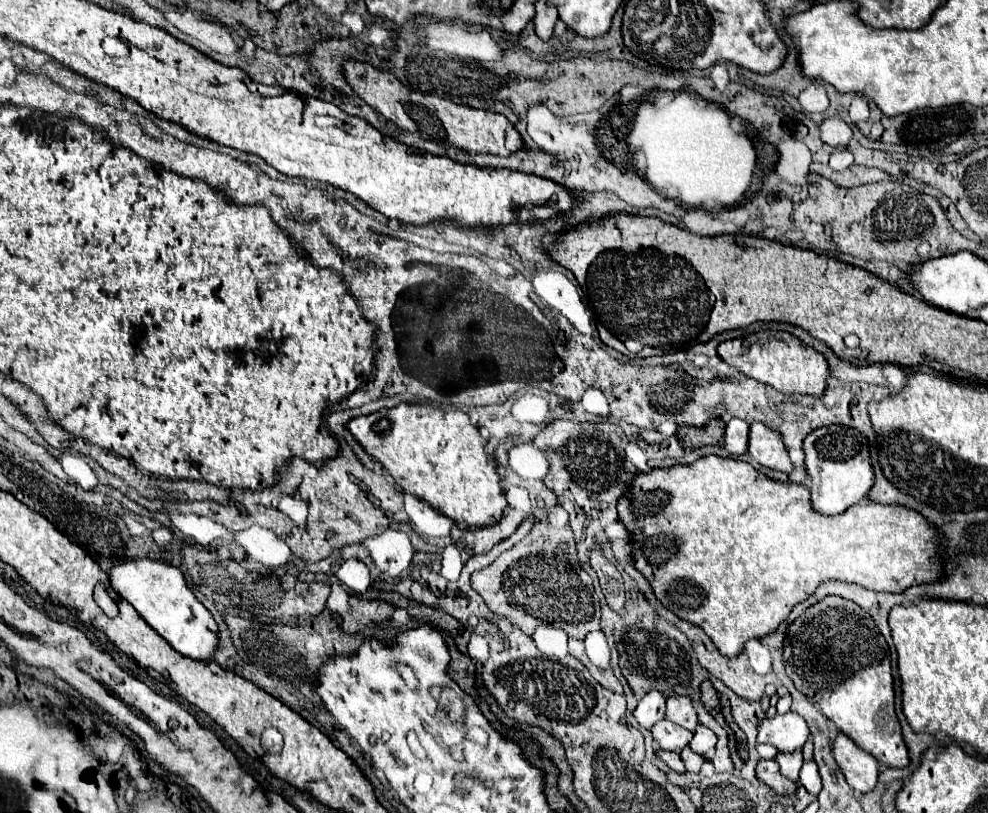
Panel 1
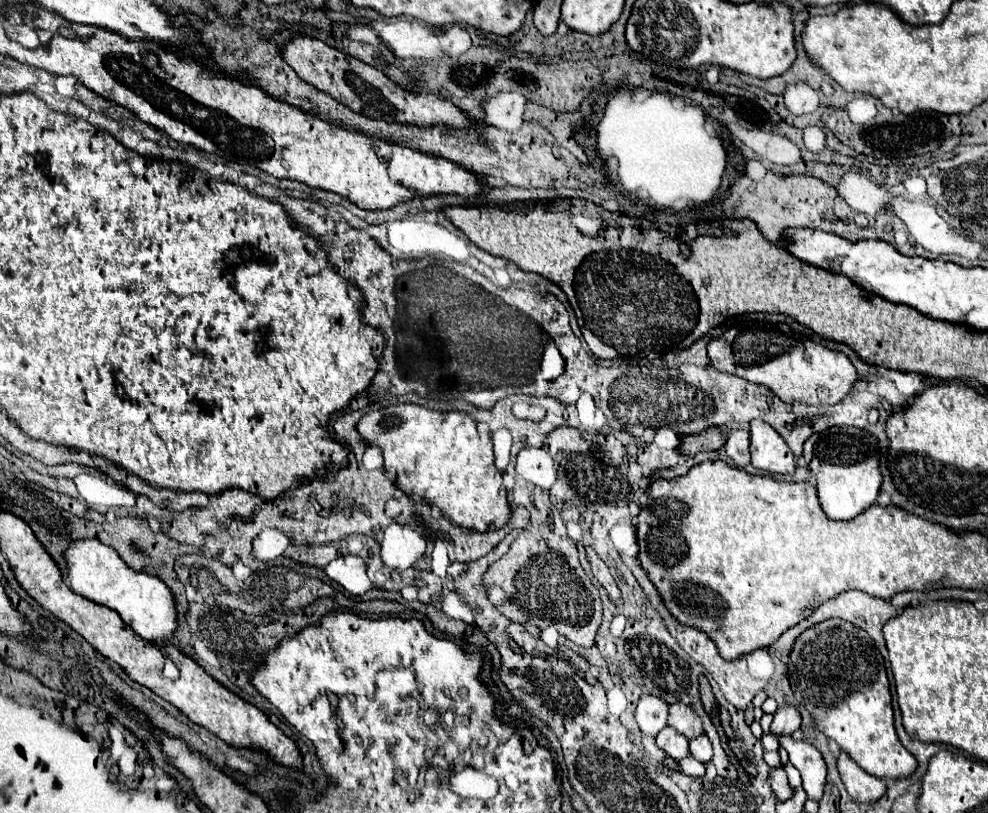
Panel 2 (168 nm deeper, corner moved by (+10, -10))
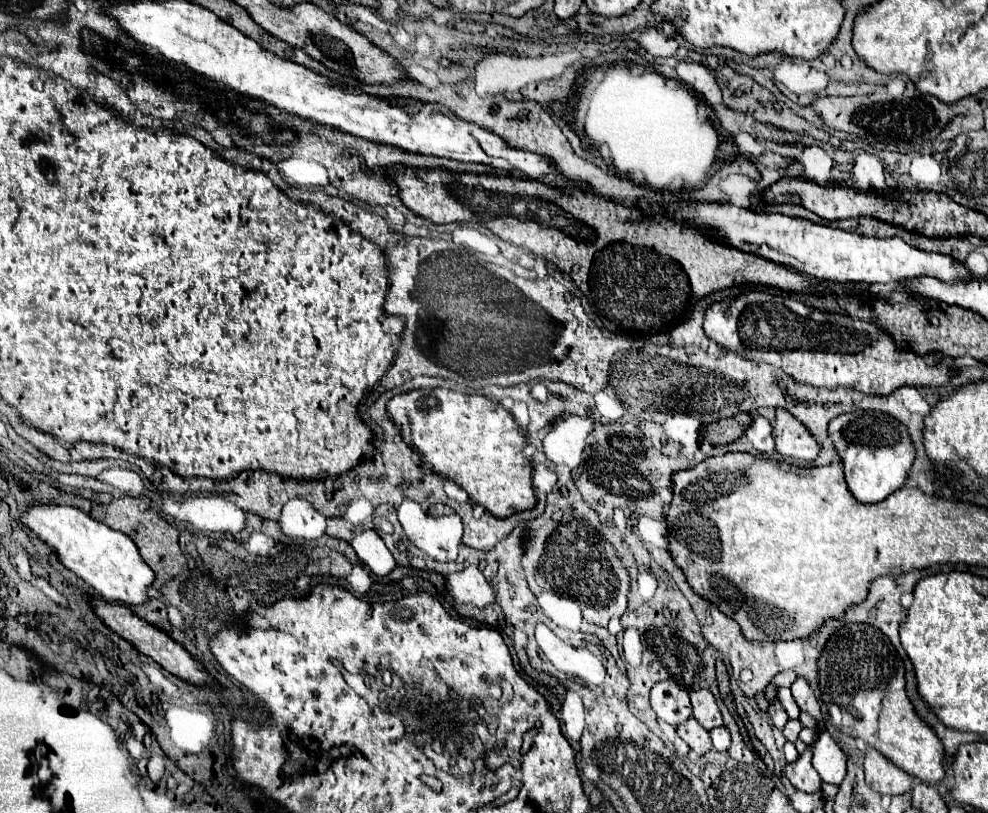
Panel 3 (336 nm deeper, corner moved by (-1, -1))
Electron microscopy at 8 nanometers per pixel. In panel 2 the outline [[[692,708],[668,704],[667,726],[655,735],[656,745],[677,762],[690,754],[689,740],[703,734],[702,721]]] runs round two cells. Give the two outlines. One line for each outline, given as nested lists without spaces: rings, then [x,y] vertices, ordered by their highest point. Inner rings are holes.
[[[682,703],[668,704],[667,726],[673,727],[689,740],[703,734],[702,721],[692,708]]]
[[[665,726],[655,735],[656,745],[664,751],[667,757],[680,761],[690,754],[689,739],[684,734],[678,733],[673,727]]]

